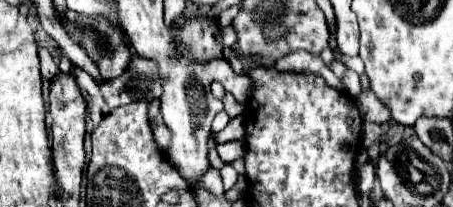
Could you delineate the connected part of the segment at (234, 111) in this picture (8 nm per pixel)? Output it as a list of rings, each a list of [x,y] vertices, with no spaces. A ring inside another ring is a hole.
[[[227,93],[227,97],[225,97],[223,101],[225,101],[225,111],[227,111],[227,115],[229,115],[231,119],[243,113],[243,107],[241,107],[241,105],[235,101],[235,97],[233,97],[231,93]]]

